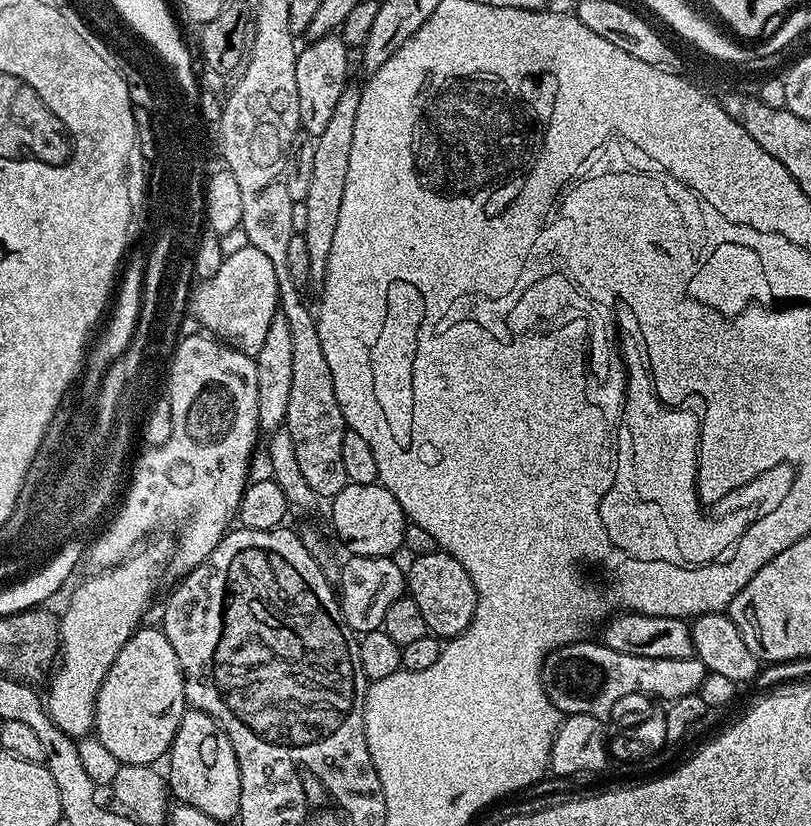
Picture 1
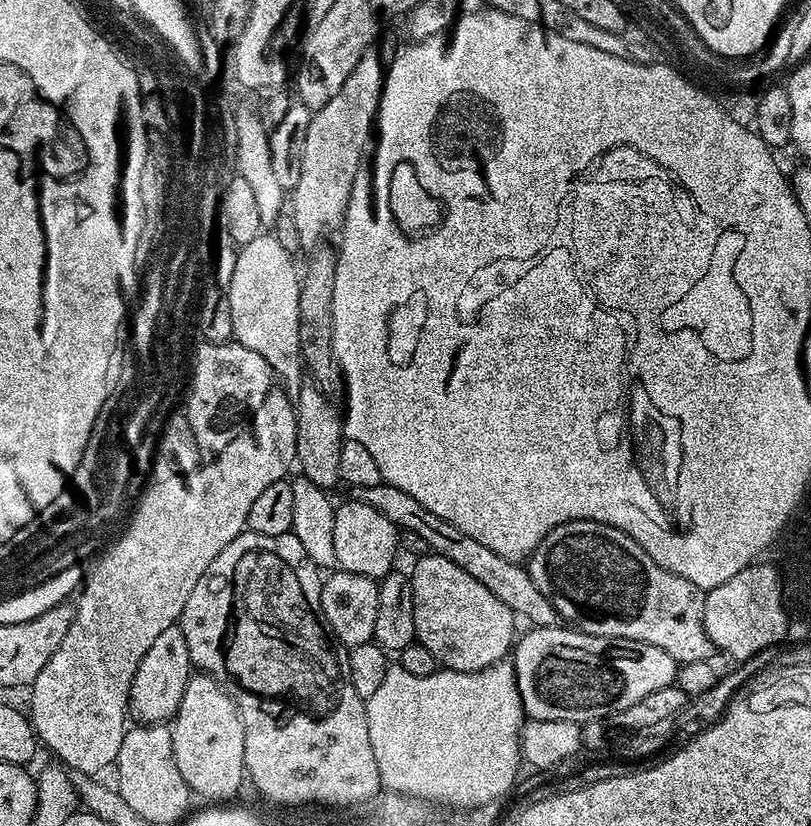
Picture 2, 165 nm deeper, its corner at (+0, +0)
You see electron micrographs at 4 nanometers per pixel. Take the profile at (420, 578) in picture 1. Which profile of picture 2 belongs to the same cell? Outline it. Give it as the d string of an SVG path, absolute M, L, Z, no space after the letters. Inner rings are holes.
M435 554L419 557L410 571L412 581L412 593L414 594L414 630L416 639L430 654L434 654L437 665L441 669L450 672L480 672L484 668L490 668L505 659L504 656L513 651L514 641L517 639L516 613L510 611L506 602L498 602L482 582L470 578L466 570L454 566L450 558L442 558Z

